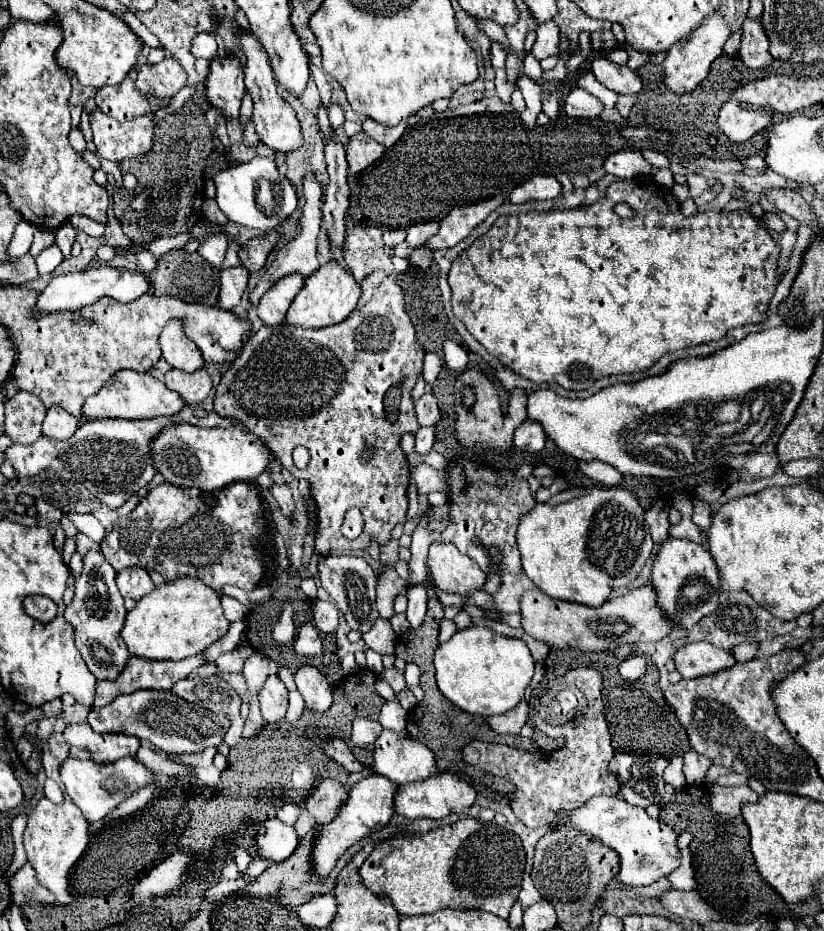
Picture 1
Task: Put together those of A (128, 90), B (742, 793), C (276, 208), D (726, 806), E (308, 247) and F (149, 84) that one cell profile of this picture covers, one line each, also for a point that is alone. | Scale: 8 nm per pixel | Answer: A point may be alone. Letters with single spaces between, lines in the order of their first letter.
A
B D
C
E
F

